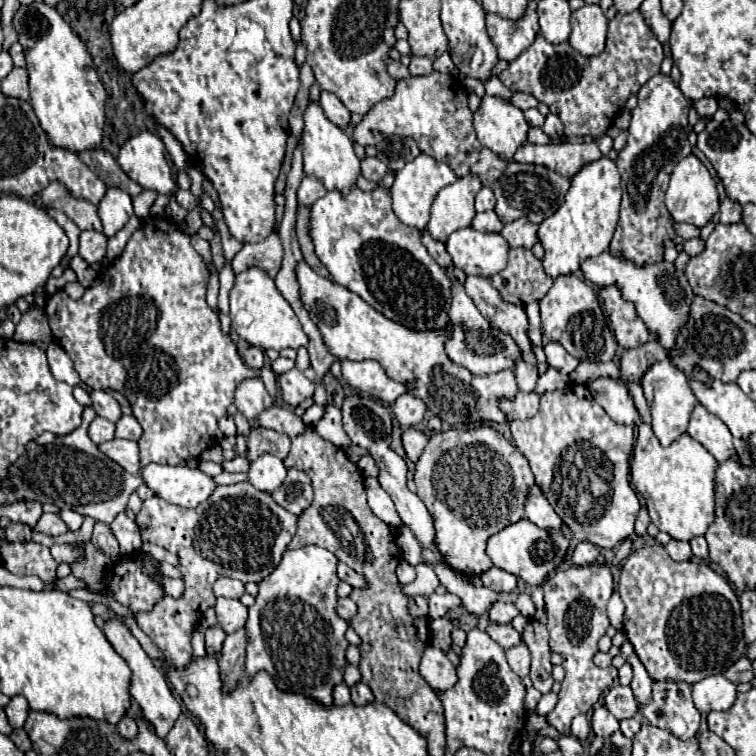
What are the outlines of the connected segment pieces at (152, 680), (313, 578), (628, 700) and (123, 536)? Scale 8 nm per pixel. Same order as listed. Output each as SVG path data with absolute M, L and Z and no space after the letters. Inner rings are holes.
M108 621L106 627L104 627L104 635L106 639L110 641L110 645L116 649L118 655L124 657L124 661L128 663L128 667L132 669L132 683L130 683L130 695L132 699L140 705L142 709L142 715L144 719L154 727L154 733L160 737L160 739L166 739L170 729L174 727L176 719L180 717L182 713L182 705L180 701L174 697L172 689L168 687L168 681L166 681L166 675L154 667L152 659L144 653L144 649L140 647L140 643L134 639L134 635L120 623L120 621Z
M306 545L302 549L288 549L280 561L280 565L274 569L274 573L258 585L260 591L256 595L256 603L248 609L250 617L246 621L248 631L248 651L246 651L246 677L252 677L260 669L268 671L274 679L274 683L282 691L296 691L304 693L308 697L314 697L316 701L324 705L332 705L332 689L336 683L342 681L344 673L344 651L348 647L348 641L344 637L348 623L342 621L336 611L336 563L338 559L318 545Z
M614 685L608 695L604 697L604 705L608 707L608 711L618 719L630 719L636 715L638 711L638 703L632 695L632 689L630 687L624 687L624 685Z
M120 513L112 523L110 523L110 529L112 533L116 535L118 543L120 543L120 555L134 555L140 551L140 531L138 531L138 525L128 519L126 513Z

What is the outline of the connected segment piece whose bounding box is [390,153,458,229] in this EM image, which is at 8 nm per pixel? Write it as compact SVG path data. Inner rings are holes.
M420 153L414 161L406 163L404 169L400 169L396 173L396 179L394 179L394 185L390 187L390 193L392 193L392 207L394 207L394 213L396 217L406 223L406 225L412 225L416 229L424 229L430 221L430 207L438 195L438 191L450 183L454 183L458 177L454 175L454 171L446 165L446 163L438 163L434 161L430 155L424 155Z

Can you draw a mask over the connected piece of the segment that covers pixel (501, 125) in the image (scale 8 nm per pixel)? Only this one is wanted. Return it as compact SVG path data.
M484 95L480 109L474 113L474 129L484 147L510 161L514 151L526 143L530 127L522 109L506 99Z

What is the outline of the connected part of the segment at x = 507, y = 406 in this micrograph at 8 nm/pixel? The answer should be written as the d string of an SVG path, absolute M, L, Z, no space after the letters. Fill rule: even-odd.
M520 391L512 403L504 403L504 411L508 411L512 419L530 419L538 411L538 401L540 397L534 391L532 393Z

